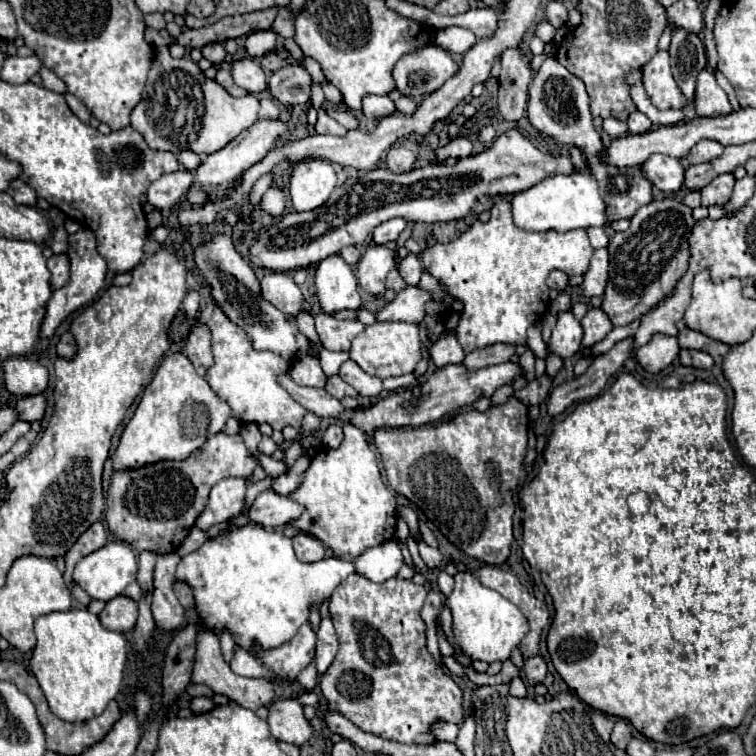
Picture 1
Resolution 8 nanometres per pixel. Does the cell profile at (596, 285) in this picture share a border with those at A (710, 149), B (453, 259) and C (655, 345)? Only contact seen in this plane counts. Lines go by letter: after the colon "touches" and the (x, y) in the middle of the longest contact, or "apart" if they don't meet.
A: apart
B: touches (589, 262)
C: apart

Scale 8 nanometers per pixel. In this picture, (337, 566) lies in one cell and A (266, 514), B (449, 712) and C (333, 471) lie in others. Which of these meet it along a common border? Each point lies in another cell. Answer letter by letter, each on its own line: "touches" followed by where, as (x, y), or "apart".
A: touches (264, 526)
B: touches (340, 584)
C: touches (343, 559)

